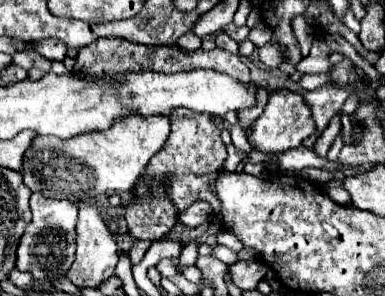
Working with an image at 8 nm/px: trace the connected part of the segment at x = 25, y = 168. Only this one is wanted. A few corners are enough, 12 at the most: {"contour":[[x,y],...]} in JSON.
{"contour":[[164,115],[106,133],[36,135],[32,191],[72,203],[130,191],[170,133]]}

